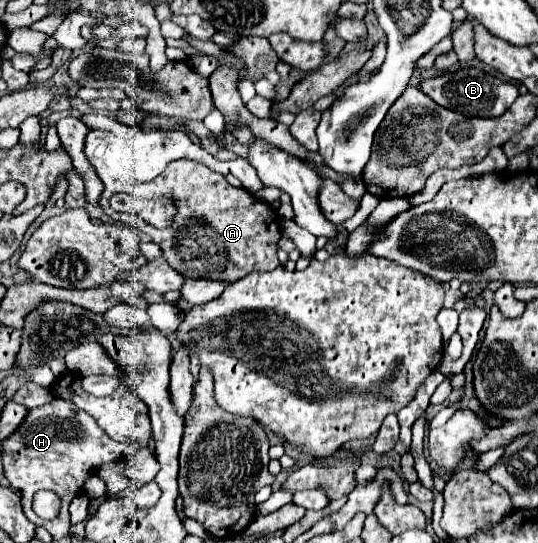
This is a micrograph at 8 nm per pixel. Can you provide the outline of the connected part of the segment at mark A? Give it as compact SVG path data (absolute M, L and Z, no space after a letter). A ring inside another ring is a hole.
M89 130L85 138L85 156L105 184L105 190L99 198L99 206L103 208L103 212L117 222L129 222L147 232L153 242L161 246L163 258L169 258L169 266L181 270L181 274L187 274L187 278L203 276L235 282L253 270L269 272L279 266L277 240L281 238L281 216L269 204L255 200L253 194L245 188L231 186L223 174L213 172L205 164L195 160L177 160L171 162L169 168L151 182L133 184L133 180L129 178L121 180L119 144L115 142L115 134L105 130ZM115 192L127 192L139 198L163 196L165 192L173 192L179 206L173 226L167 230L159 230L143 222L141 218L115 212L109 206L109 198Z

